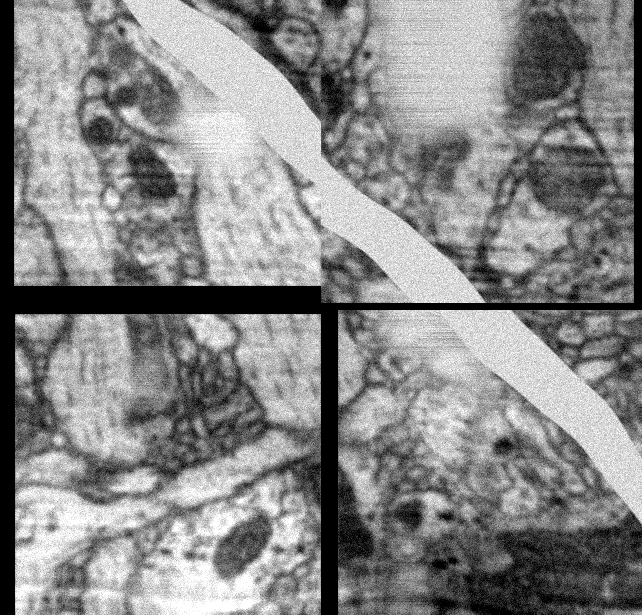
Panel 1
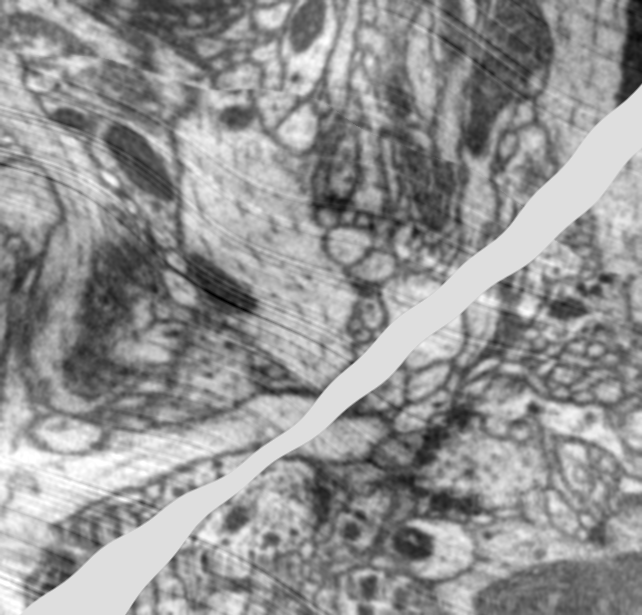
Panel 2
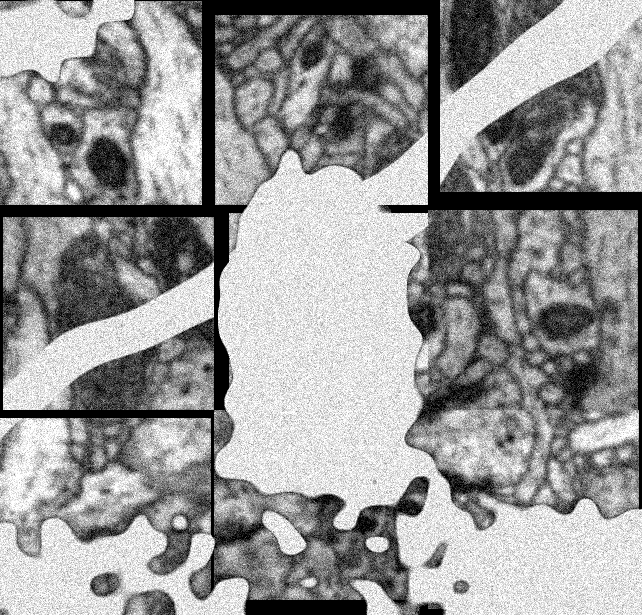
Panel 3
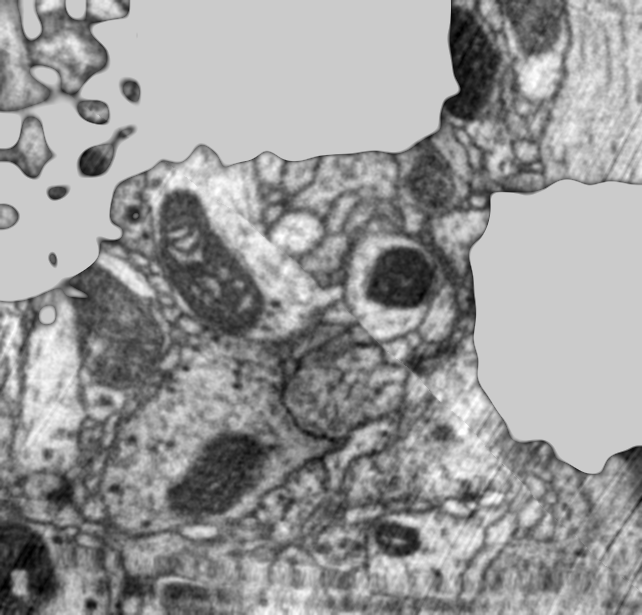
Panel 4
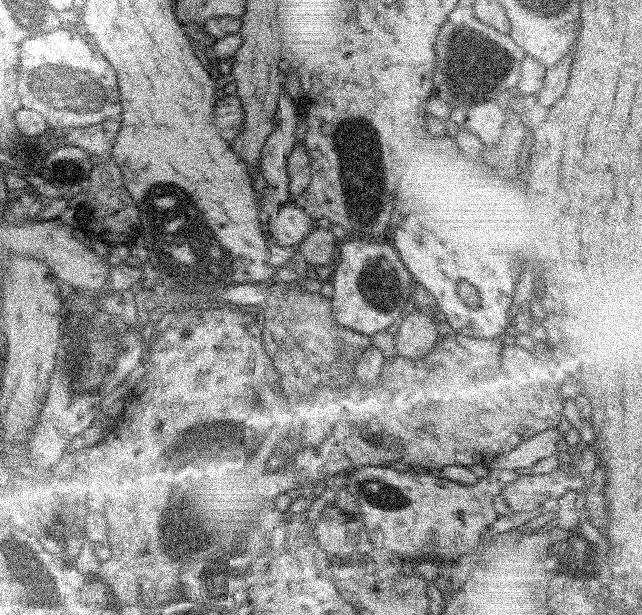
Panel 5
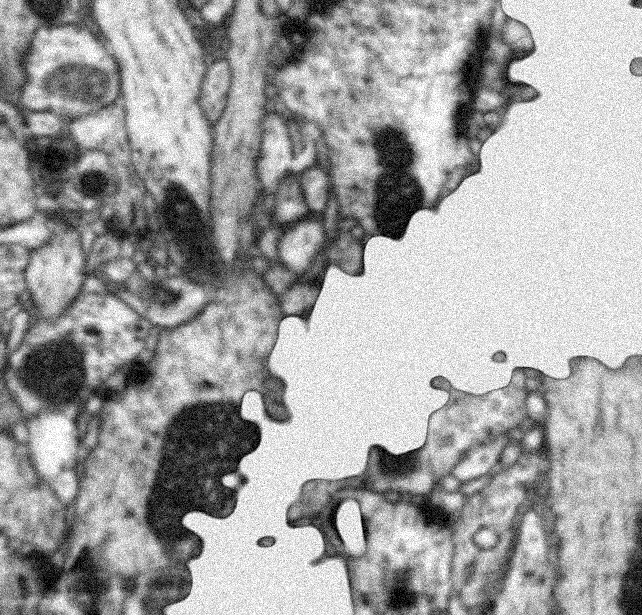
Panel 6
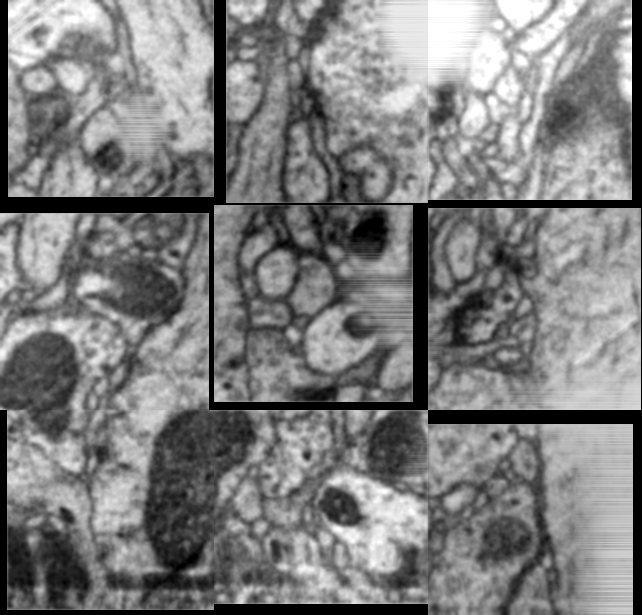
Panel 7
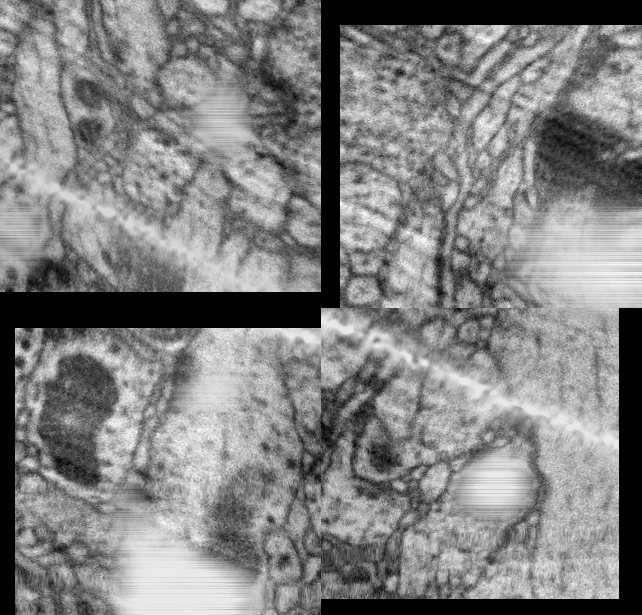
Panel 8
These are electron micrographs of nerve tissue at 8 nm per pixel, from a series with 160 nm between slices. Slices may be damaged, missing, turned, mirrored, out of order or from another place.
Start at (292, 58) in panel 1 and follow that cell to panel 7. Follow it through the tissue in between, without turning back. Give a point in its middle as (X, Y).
(240, 90)

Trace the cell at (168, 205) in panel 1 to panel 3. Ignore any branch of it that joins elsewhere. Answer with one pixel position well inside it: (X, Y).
(102, 167)

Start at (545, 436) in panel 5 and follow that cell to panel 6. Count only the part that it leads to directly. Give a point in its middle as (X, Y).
(480, 462)

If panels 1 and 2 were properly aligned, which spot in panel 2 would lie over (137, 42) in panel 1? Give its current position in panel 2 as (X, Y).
(49, 24)

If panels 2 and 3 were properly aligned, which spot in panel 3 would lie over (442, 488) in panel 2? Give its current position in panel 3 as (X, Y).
(442, 462)

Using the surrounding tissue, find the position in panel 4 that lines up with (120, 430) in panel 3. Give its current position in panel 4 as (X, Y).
(138, 413)

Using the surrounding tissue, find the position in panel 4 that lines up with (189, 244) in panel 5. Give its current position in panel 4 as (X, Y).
(201, 261)

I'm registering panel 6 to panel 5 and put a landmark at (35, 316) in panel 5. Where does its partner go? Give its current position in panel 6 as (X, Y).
(59, 292)

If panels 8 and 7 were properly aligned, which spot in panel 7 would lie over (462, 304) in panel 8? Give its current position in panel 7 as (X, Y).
(456, 283)

